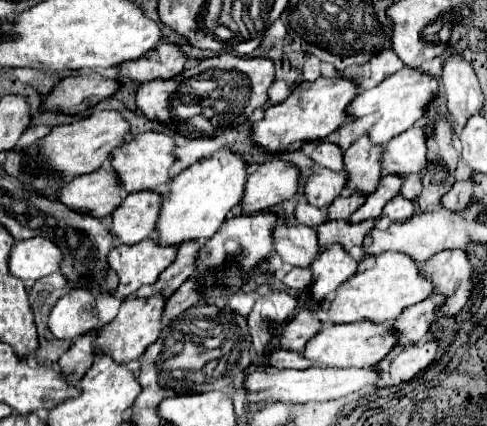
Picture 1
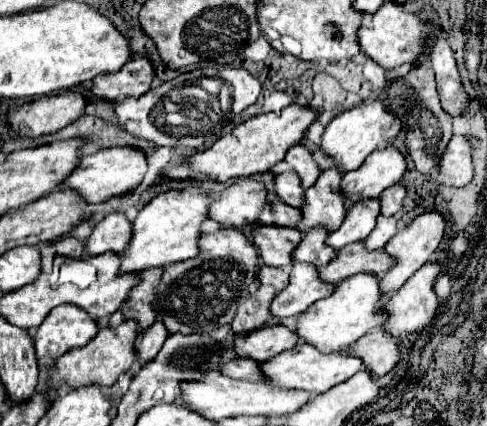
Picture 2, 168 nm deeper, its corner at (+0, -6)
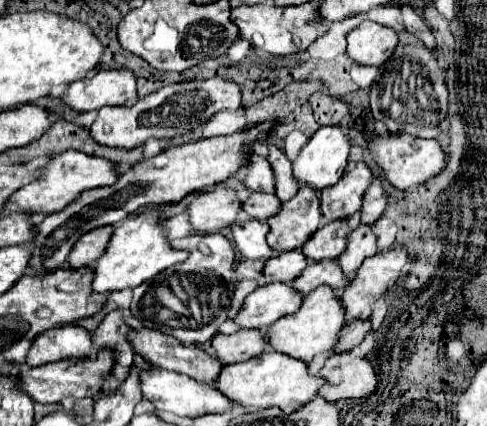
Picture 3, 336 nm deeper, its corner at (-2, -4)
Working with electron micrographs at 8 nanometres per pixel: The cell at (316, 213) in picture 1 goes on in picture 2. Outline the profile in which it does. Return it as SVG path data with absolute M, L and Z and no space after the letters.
M275 201L275 203L271 203L271 211L273 211L273 217L275 217L275 223L281 225L281 227L295 225L295 223L301 219L301 211L295 209L295 207L285 205L283 201Z

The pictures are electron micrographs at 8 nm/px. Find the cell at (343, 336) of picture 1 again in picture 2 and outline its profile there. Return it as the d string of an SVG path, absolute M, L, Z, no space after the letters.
M297 343L297 347L283 351L281 355L263 361L261 373L265 375L265 379L273 385L273 387L281 387L281 389L301 389L301 391L309 391L309 393L323 393L329 391L331 387L347 381L349 377L353 377L357 371L361 371L361 359L357 357L349 357L345 353L329 353L323 355L321 351L317 351L315 347L307 345L307 343Z

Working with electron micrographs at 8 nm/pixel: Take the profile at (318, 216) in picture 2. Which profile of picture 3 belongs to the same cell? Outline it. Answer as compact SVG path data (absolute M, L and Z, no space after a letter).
M301 185L297 195L283 203L279 215L267 221L271 227L267 243L279 253L299 249L299 245L303 245L319 229L321 219L319 191L309 185Z

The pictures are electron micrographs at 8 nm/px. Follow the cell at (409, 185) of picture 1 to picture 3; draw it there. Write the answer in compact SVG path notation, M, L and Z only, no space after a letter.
M373 183L371 189L363 195L363 207L361 207L361 223L375 223L383 211L387 209L387 191L381 183Z

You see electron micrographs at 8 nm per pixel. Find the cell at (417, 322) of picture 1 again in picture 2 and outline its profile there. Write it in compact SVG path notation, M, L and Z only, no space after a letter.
M373 329L353 343L347 349L347 355L359 355L363 369L371 371L373 377L383 377L393 371L399 359L399 339L389 337L381 329Z

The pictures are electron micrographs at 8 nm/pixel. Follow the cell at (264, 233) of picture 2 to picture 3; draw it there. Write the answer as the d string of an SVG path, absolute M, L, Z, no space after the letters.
M251 219L247 223L237 221L233 225L233 239L235 239L235 247L241 251L243 257L247 259L259 259L259 261L267 261L269 257L279 255L275 249L271 249L267 245L267 233L269 233L269 223L267 221L257 221Z

